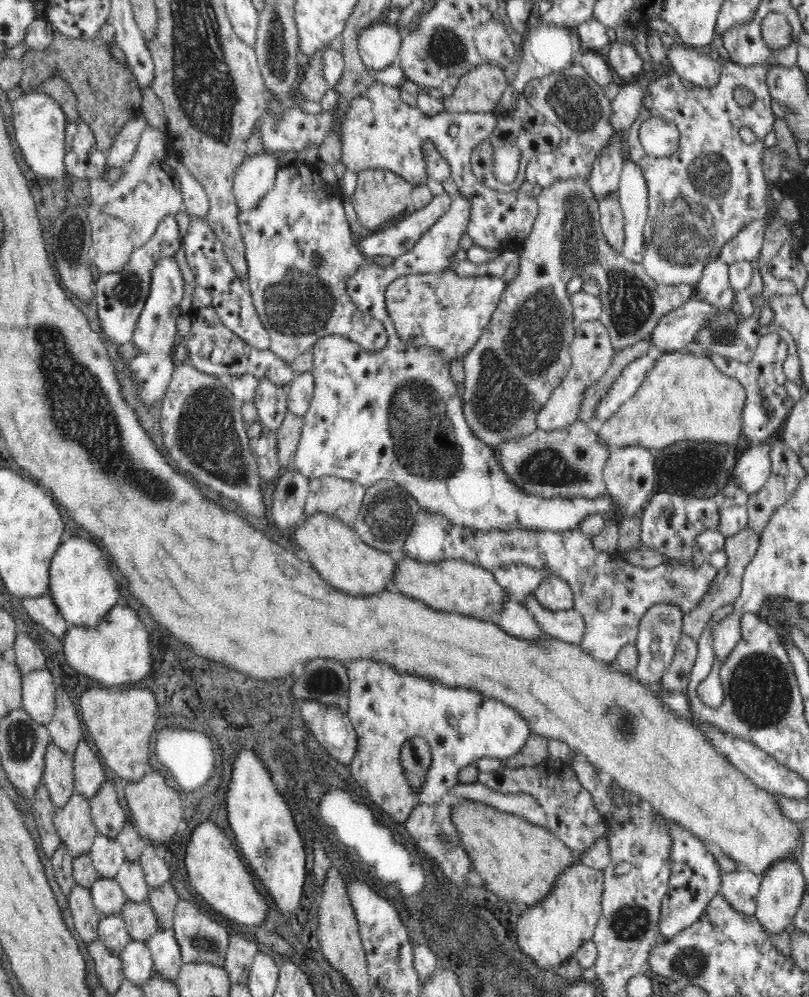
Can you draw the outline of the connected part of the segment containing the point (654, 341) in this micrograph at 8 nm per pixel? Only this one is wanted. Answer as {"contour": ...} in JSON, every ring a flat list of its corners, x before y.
{"contour":[[688,300,681,308,670,312,655,325,647,337,651,354,682,352,690,344,694,334,704,326,704,322,716,315,715,306,701,300]]}

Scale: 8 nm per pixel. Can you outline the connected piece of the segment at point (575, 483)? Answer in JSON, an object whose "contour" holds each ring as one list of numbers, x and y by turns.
{"contour":[[582,421,549,431,537,428,532,434,497,445,495,450,503,471,526,494,540,498,594,499,607,492,603,466,608,460,610,448]]}

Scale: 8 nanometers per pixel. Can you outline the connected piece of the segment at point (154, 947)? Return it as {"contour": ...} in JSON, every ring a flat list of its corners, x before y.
{"contour":[[173,927,159,928,145,943,154,961,154,973,169,981,175,981,183,962]]}

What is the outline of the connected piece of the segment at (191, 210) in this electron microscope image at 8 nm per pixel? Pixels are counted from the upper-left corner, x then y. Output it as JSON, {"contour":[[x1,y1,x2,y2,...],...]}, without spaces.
{"contour":[[168,154,166,162,179,178,184,210,186,210,191,217,206,217,210,203,208,195,204,187,200,184,200,181,196,180,196,178,188,172,186,165,184,165,178,156]]}

